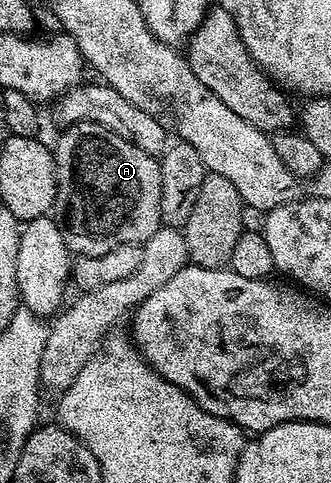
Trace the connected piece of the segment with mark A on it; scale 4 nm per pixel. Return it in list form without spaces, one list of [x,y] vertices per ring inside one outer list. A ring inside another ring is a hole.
[[[89,120],[80,124],[71,124],[57,140],[57,148],[52,149],[55,162],[57,193],[51,216],[62,232],[63,242],[70,253],[77,256],[107,254],[115,246],[139,244],[144,246],[151,234],[159,231],[161,223],[161,166],[158,157],[151,152],[139,150],[131,142],[119,138],[111,130]]]

